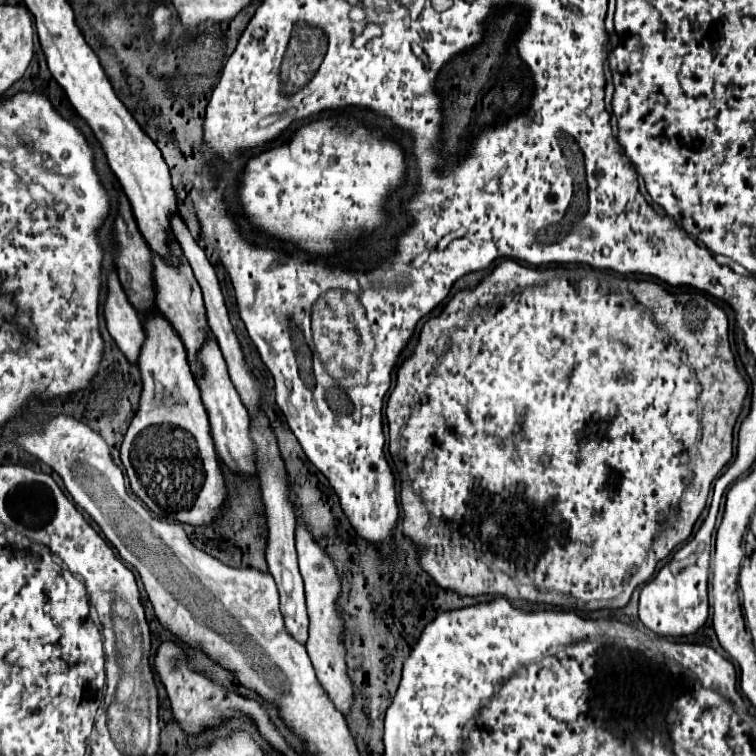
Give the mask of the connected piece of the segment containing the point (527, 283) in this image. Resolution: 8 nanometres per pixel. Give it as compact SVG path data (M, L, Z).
M506 259L500 265L496 265L496 269L486 279L482 279L482 283L474 291L464 289L464 291L456 293L438 317L428 319L428 323L420 331L420 339L418 339L418 345L416 345L412 357L408 361L404 361L402 367L398 369L396 387L390 393L390 399L386 405L386 419L388 419L388 429L390 429L388 449L390 449L392 461L396 465L396 471L402 479L402 493L400 493L402 509L404 509L402 531L404 531L404 535L408 535L414 543L418 543L422 547L422 553L420 553L422 569L428 571L428 575L444 589L454 589L456 593L468 595L468 597L490 595L490 597L522 599L522 601L530 601L530 603L548 603L548 605L560 605L564 609L578 609L578 611L596 611L596 609L600 609L600 607L592 607L596 603L606 605L606 609L610 609L610 601L616 599L618 595L622 595L624 587L638 587L640 583L646 583L654 575L658 561L668 557L680 543L684 543L690 537L696 519L700 517L700 513L706 506L711 483L718 477L720 469L732 459L732 429L734 429L738 415L740 415L740 409L742 409L742 403L744 403L744 397L746 397L748 390L749 385L736 369L734 355L730 351L726 313L716 303L712 303L710 297L702 295L700 291L690 289L690 291L682 291L682 293L670 293L658 283L618 277L612 271L598 271L592 267L584 269L582 265L568 265L568 267L558 265L558 267L536 269L536 267L524 267L512 259Z

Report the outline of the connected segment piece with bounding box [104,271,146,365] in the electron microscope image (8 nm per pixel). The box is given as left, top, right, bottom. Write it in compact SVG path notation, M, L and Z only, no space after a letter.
M114 271L108 273L108 299L104 307L104 317L106 317L106 325L112 339L116 341L120 351L126 355L126 359L132 365L136 365L146 333L142 329L138 311L134 311L134 307L130 305Z

